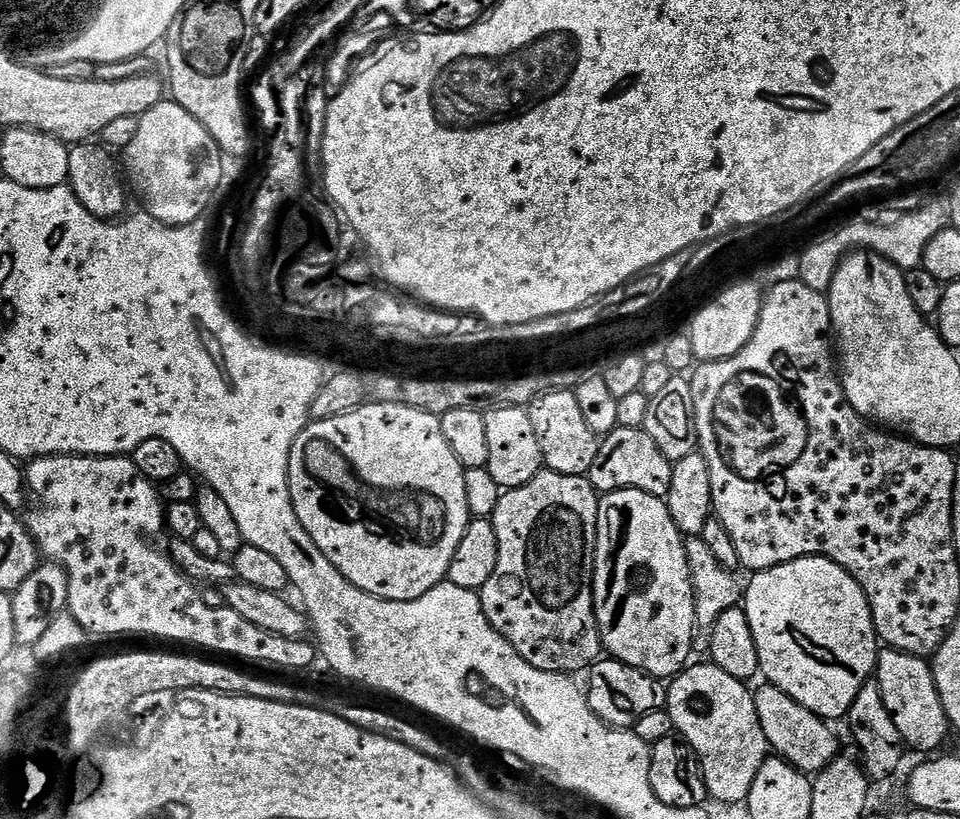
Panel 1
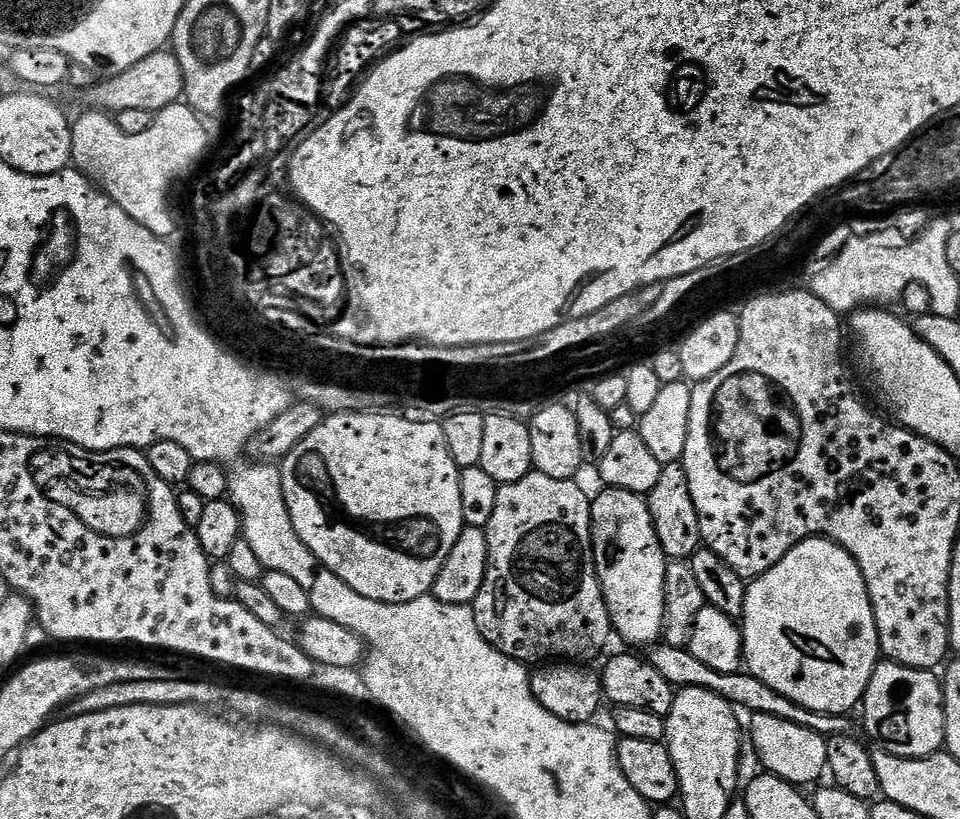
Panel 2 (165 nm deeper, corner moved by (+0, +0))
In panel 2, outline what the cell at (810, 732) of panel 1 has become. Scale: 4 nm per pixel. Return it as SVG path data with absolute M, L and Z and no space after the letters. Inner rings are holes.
M755 713L751 719L752 744L756 747L757 758L764 763L765 773L782 778L787 784L805 786L815 785L815 780L829 771L828 740L824 736L774 714Z

